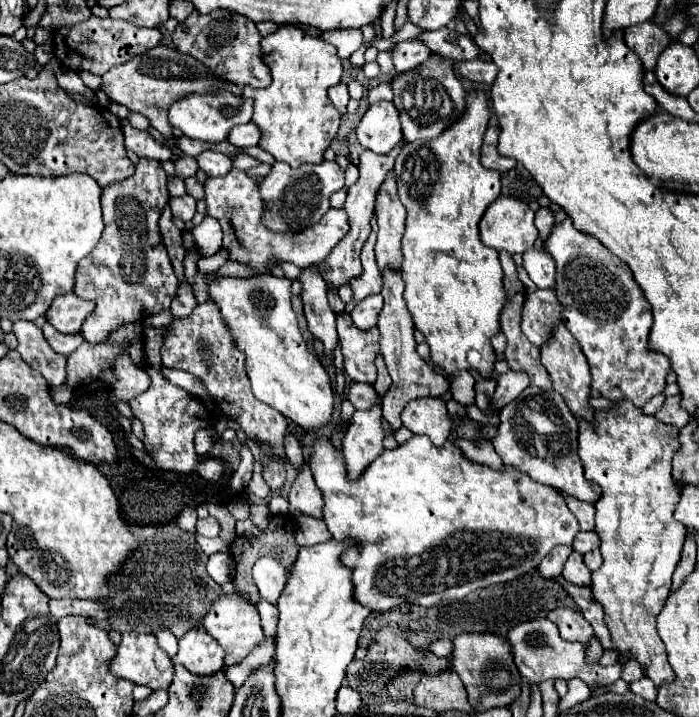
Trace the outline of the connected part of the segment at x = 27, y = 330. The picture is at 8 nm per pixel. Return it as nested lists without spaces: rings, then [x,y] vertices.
[[[14,322],[12,332],[18,338],[18,352],[28,366],[38,370],[52,388],[66,382],[66,356],[56,354],[48,346],[42,330],[34,322]]]

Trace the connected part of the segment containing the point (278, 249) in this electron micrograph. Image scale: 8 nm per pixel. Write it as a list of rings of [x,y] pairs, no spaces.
[[[232,168],[226,176],[206,180],[206,204],[208,216],[214,216],[222,224],[224,246],[230,250],[230,260],[246,262],[254,266],[260,274],[270,272],[270,264],[278,264],[280,260],[294,262],[296,266],[320,264],[350,230],[346,210],[330,208],[324,218],[316,226],[312,226],[312,230],[304,230],[300,238],[288,238],[288,234],[270,234],[270,230],[264,230],[260,222],[264,202],[258,194],[258,184],[236,168]]]

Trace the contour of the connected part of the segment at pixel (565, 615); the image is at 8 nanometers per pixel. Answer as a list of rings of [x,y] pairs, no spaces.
[[[556,608],[548,612],[548,620],[554,622],[560,630],[560,636],[570,642],[586,644],[592,638],[592,626],[586,622],[586,618],[572,608]]]

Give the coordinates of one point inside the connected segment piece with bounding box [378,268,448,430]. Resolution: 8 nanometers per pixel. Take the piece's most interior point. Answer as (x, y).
(412, 377)

